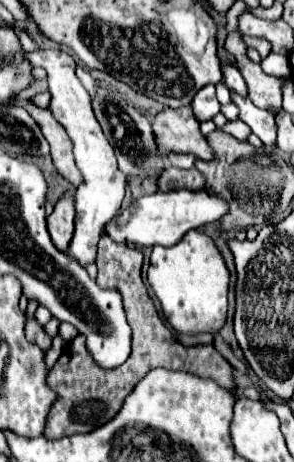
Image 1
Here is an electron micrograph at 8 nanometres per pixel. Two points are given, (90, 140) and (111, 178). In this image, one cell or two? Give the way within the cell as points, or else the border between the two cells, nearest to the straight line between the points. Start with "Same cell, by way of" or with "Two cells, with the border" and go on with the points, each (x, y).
Same cell, by way of (97, 159)

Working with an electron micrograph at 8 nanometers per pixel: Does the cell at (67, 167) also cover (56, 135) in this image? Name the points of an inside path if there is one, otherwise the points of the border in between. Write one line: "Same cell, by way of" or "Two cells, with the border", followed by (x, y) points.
Same cell, by way of (57, 151)

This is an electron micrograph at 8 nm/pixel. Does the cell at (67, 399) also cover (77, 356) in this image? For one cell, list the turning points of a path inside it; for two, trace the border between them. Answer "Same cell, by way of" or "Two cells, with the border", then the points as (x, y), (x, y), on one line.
Same cell, by way of (77, 378)

